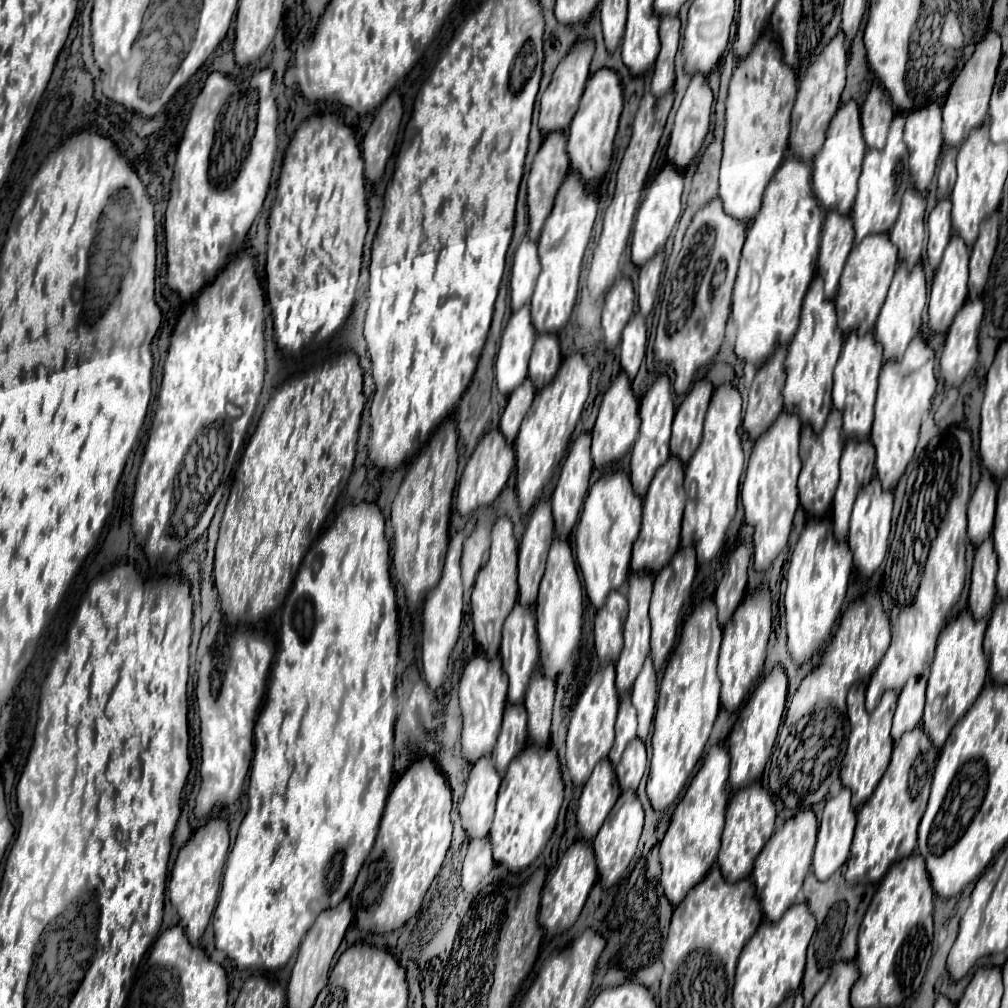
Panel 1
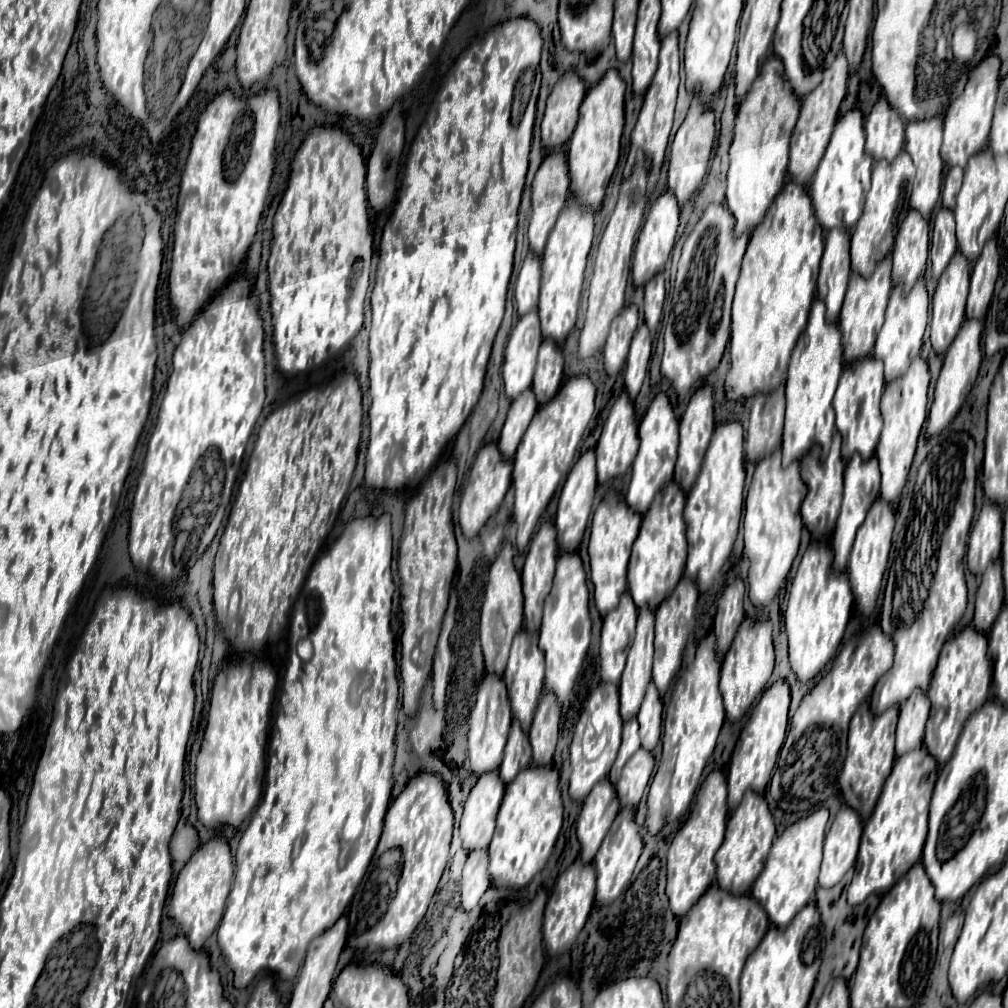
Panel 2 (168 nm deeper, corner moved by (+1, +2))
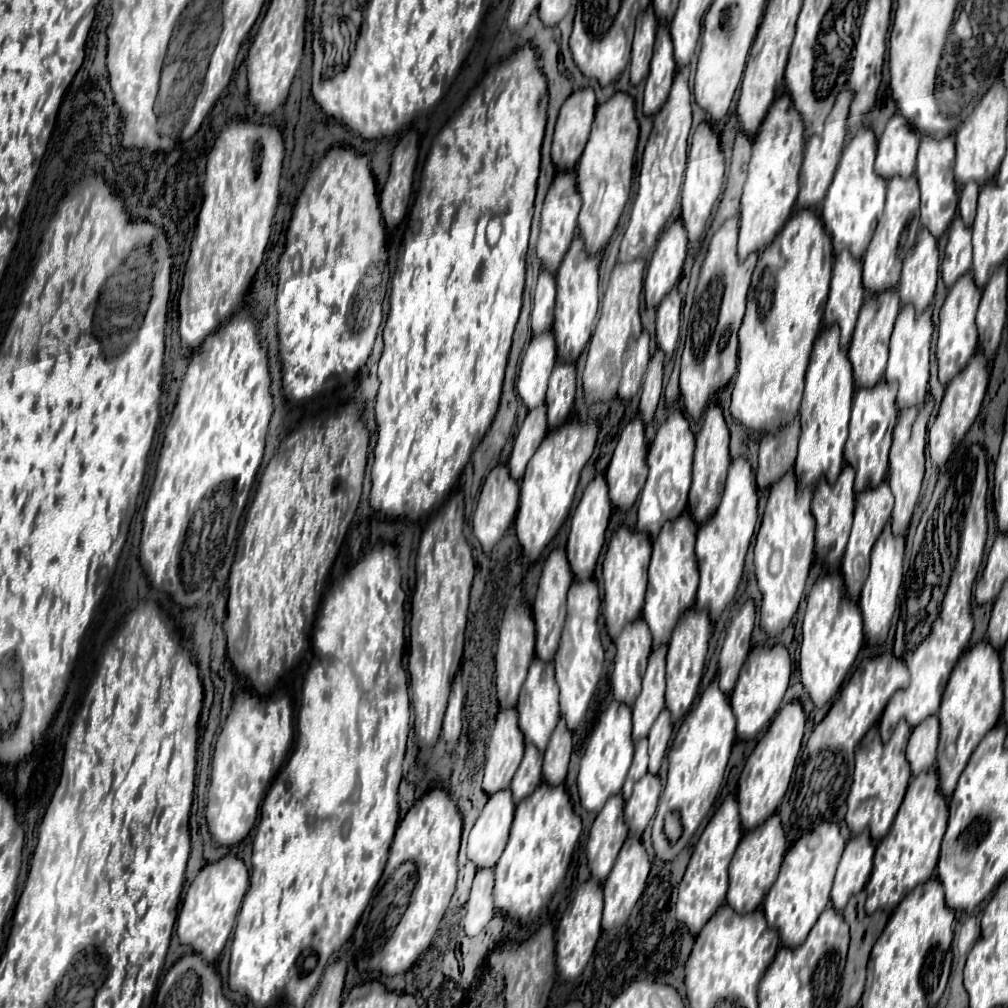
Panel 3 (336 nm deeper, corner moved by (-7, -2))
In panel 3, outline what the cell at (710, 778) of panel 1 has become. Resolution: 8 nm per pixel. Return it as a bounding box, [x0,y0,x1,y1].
[676,794,742,936]

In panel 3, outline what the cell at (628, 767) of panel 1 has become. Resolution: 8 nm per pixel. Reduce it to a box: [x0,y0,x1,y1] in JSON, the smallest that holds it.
[626,772,662,836]

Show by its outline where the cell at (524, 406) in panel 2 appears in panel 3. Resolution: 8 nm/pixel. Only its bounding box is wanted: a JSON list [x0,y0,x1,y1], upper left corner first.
[508,404,548,480]

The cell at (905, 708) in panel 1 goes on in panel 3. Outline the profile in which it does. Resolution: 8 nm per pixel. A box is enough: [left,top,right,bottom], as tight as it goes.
[906,714,940,774]

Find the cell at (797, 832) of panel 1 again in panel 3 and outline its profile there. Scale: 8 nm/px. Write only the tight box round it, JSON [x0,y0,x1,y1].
[764,822,844,946]

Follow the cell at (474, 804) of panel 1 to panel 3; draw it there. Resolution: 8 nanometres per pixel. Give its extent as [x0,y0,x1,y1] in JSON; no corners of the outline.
[468,790,514,866]

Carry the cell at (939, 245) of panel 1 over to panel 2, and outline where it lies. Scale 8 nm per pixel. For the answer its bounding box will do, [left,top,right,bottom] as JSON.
[930,208,958,280]

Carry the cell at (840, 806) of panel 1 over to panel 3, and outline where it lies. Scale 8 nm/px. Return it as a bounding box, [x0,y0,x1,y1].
[832,830,874,912]

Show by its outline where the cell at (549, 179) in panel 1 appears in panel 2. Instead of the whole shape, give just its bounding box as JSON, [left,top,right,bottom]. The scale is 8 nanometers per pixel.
[528,152,570,258]

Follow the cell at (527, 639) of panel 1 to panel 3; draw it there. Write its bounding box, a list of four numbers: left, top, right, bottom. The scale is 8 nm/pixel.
[516,658,560,752]

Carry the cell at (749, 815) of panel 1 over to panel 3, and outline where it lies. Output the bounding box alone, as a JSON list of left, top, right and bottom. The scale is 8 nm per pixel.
[726,814,786,914]

